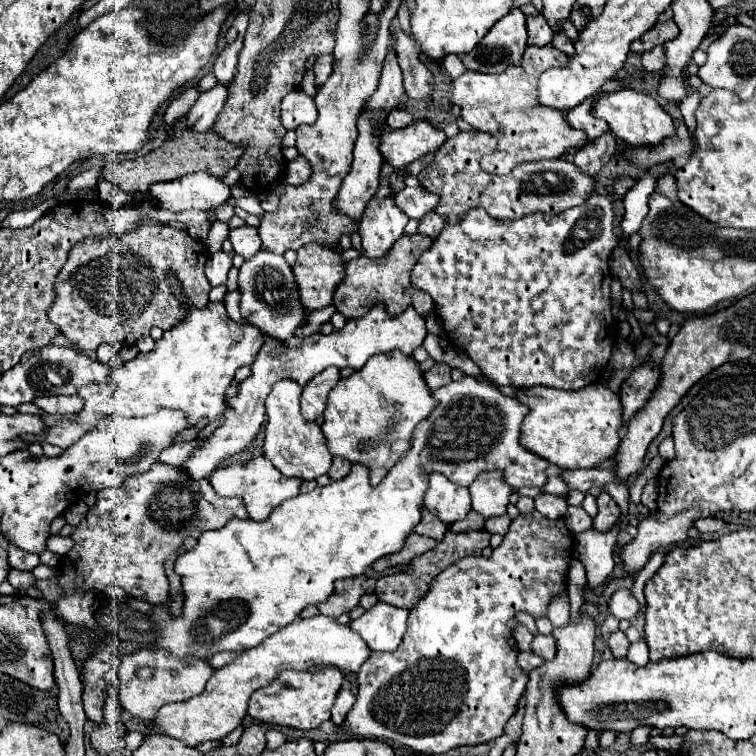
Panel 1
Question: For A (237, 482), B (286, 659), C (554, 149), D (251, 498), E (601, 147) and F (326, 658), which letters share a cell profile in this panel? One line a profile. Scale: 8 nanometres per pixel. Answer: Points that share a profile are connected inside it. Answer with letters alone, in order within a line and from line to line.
A D
B F
C
E

